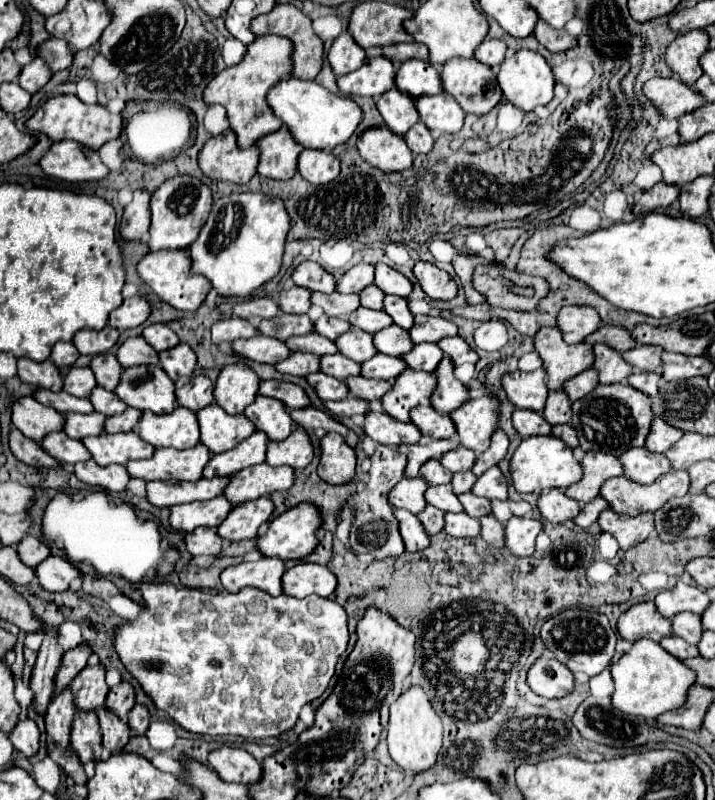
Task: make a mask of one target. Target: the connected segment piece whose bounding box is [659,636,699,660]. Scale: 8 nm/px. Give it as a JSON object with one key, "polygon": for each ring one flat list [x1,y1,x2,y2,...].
{"polygon":[[669,636,669,638,663,638,659,644,661,644,661,646,669,652,669,654,673,654,673,656,675,656,675,658,679,658,679,660,699,656,697,646,687,644,687,642,685,642,685,640,681,640,679,636]]}

